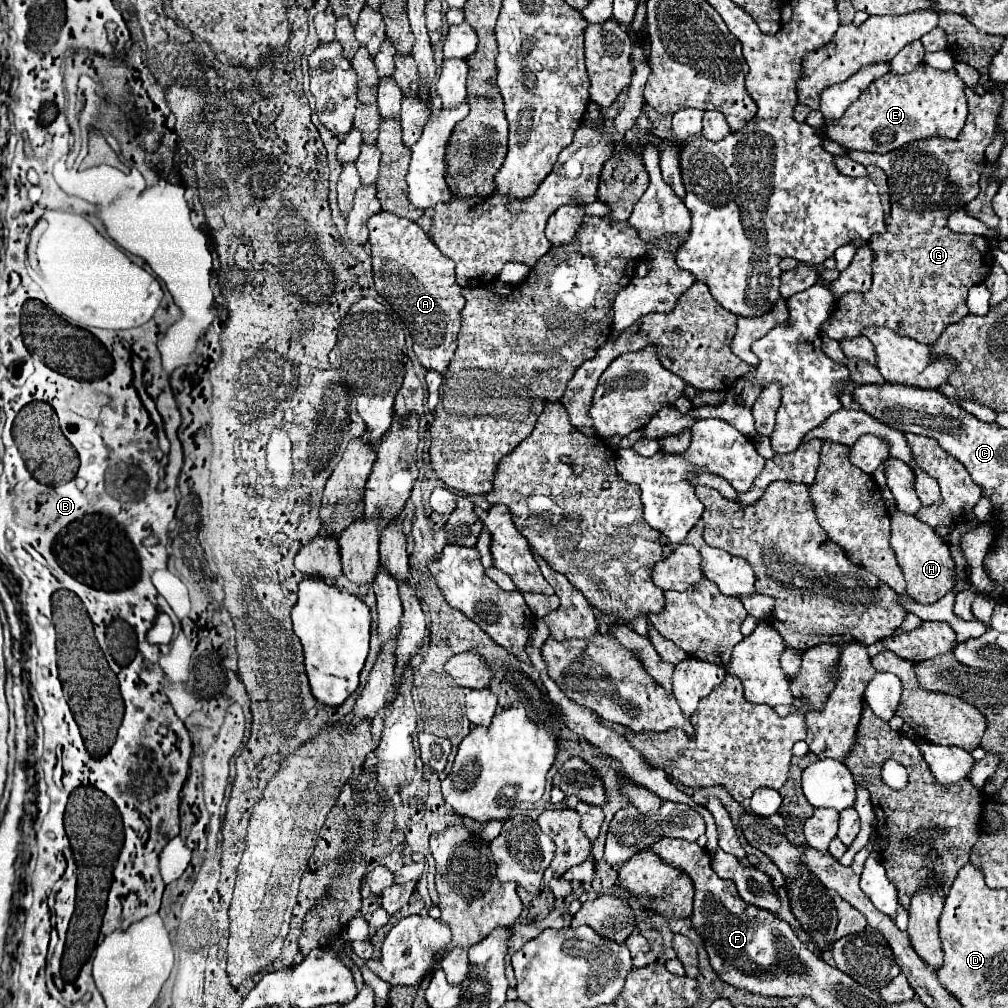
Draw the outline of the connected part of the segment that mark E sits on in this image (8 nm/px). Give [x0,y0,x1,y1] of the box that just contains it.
[826,64,968,154]

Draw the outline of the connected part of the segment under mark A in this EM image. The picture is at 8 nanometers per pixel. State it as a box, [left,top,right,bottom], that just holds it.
[368,212,464,372]

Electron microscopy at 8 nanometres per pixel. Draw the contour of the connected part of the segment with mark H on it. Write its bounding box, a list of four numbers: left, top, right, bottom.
[890,508,956,606]

